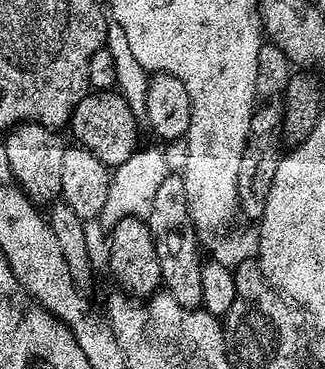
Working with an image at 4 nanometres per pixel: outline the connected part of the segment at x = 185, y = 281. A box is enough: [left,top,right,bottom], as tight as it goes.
[148,172,203,309]

